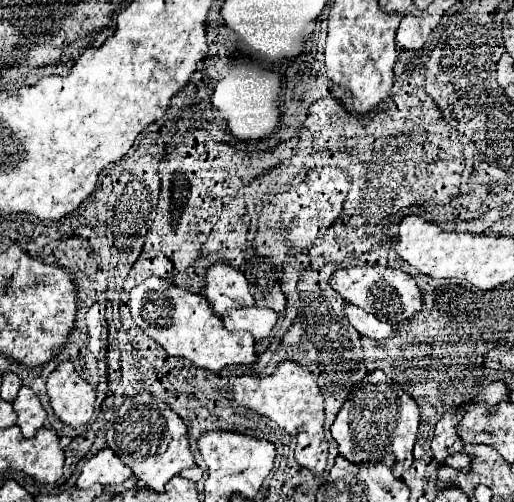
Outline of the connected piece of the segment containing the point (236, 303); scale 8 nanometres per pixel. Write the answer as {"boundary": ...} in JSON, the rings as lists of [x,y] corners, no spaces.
{"boundary":[[[216,263],[206,275],[206,299],[216,315],[224,315],[230,309],[252,307],[254,297],[248,291],[246,277],[226,263]]]}

